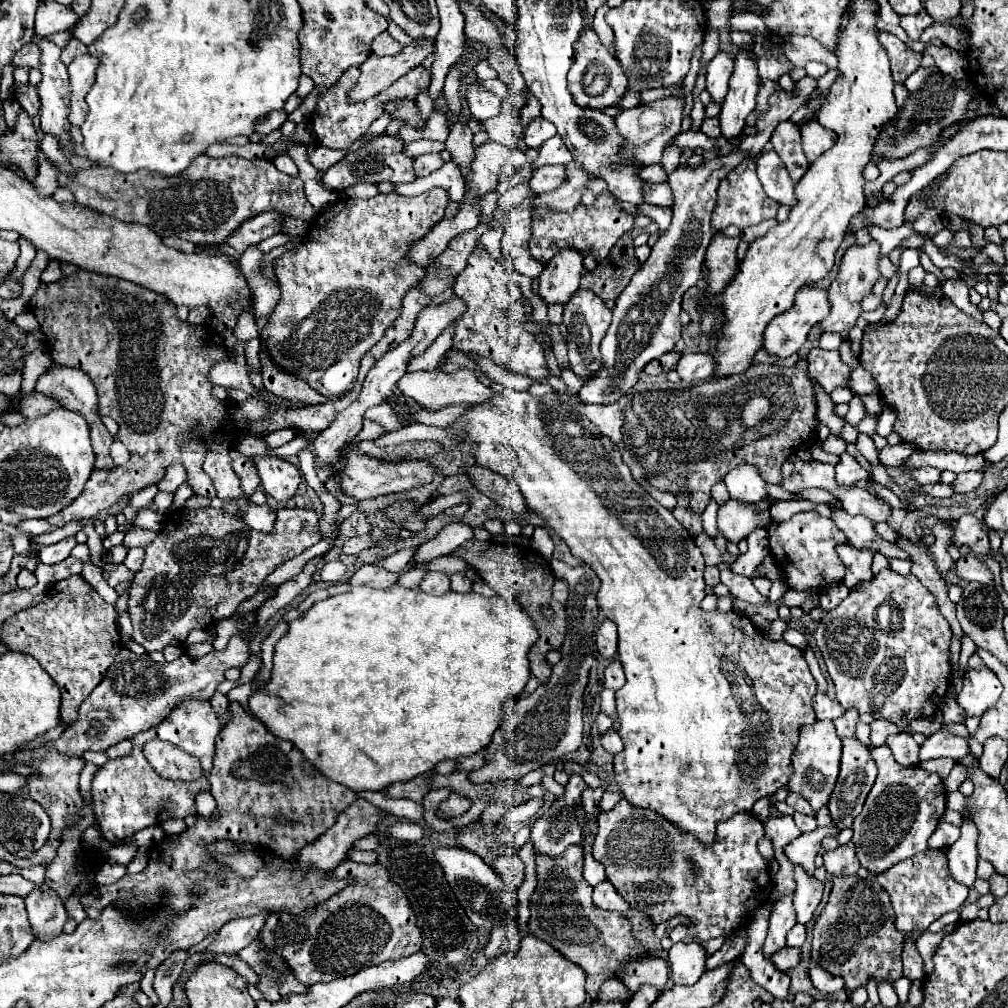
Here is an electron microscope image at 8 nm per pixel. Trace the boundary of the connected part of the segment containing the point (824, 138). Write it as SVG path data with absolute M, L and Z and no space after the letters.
M816 120L800 126L800 132L802 132L802 148L804 148L808 162L812 162L812 158L818 158L826 150L830 150L836 142L836 134L828 128L824 128Z

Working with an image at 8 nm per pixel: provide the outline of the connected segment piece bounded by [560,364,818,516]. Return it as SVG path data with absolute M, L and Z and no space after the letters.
M752 364L742 374L710 378L680 390L628 392L608 406L582 404L564 394L560 396L560 402L572 406L578 414L586 414L586 418L614 442L616 450L622 454L624 464L630 468L638 484L646 482L648 486L666 490L674 496L688 492L688 510L698 516L710 502L710 488L742 462L758 466L760 474L764 474L764 480L768 480L770 484L780 484L780 466L784 458L794 454L802 444L812 444L816 440L818 426L812 382L808 374L796 368L770 364Z

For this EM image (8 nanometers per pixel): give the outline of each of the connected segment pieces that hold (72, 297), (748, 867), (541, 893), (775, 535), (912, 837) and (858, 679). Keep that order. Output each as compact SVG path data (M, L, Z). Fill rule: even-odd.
M82 268L68 278L62 278L60 282L42 282L38 292L32 296L30 306L40 322L40 330L46 334L46 346L52 362L56 366L80 368L90 376L98 392L98 414L110 416L118 422L118 440L130 452L130 460L122 466L114 466L110 470L96 468L86 482L82 496L76 498L76 502L72 502L68 510L62 510L60 514L48 518L48 522L54 526L64 526L70 520L96 518L102 510L114 506L122 496L130 496L150 484L158 484L172 462L180 462L184 466L184 470L188 472L188 484L192 486L194 494L214 498L216 490L208 474L202 470L202 462L212 444L230 444L232 436L238 436L238 428L234 426L236 422L230 416L232 402L216 400L212 394L214 384L208 378L212 366L228 358L228 348L224 346L220 334L204 326L204 338L196 338L196 334L202 336L198 332L198 326L182 322L178 318L176 306L172 306L172 302L162 294L146 290L122 278L104 276ZM180 434L190 434L192 440L182 444L178 440Z
M622 798L612 810L600 812L598 834L592 844L594 860L604 864L606 878L614 884L618 894L632 908L648 914L654 924L682 914L692 920L690 934L700 940L730 936L732 930L746 924L752 912L768 900L772 892L768 862L756 848L756 842L764 836L764 826L754 814L744 812L720 822L714 846L704 846L690 838L690 834L680 834L680 830L668 826L668 822L664 822L664 842L656 838L658 834L658 814L640 810ZM688 858L700 868L698 878L692 876L692 868L686 862Z
M572 844L560 856L536 852L536 888L530 898L530 920L528 930L536 938L552 944L570 962L576 962L586 972L586 992L596 1000L598 988L608 974L620 970L620 979L630 994L640 986L650 984L660 994L670 978L668 962L658 956L644 956L648 950L632 938L626 916L610 910L600 910L592 902L592 886L582 876L582 848ZM626 960L632 962L626 962Z
M816 510L798 512L790 520L768 524L770 552L780 568L788 574L786 584L792 590L812 590L816 586L828 586L844 578L844 564L840 562L834 546L846 542L844 534L830 518L820 516Z
M886 744L874 748L872 758L878 764L878 778L866 798L862 814L852 822L852 842L856 844L860 864L872 874L878 874L904 858L928 850L928 838L946 810L946 788L936 772L920 766L900 766Z
M886 568L872 580L860 582L850 590L848 598L842 600L838 608L826 614L826 620L818 624L814 636L828 666L828 674L836 686L836 700L844 708L856 708L860 714L868 712L874 718L892 720L902 730L908 730L910 720L934 714L948 690L948 652L952 632L946 618L936 610L936 600L914 574L902 576Z

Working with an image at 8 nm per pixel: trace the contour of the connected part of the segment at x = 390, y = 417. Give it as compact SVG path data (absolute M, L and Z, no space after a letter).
M378 404L378 406L372 406L366 414L364 414L366 420L372 420L372 422L378 422L384 432L392 432L392 430L398 430L400 428L400 420L396 418L396 412L390 410L388 404Z

